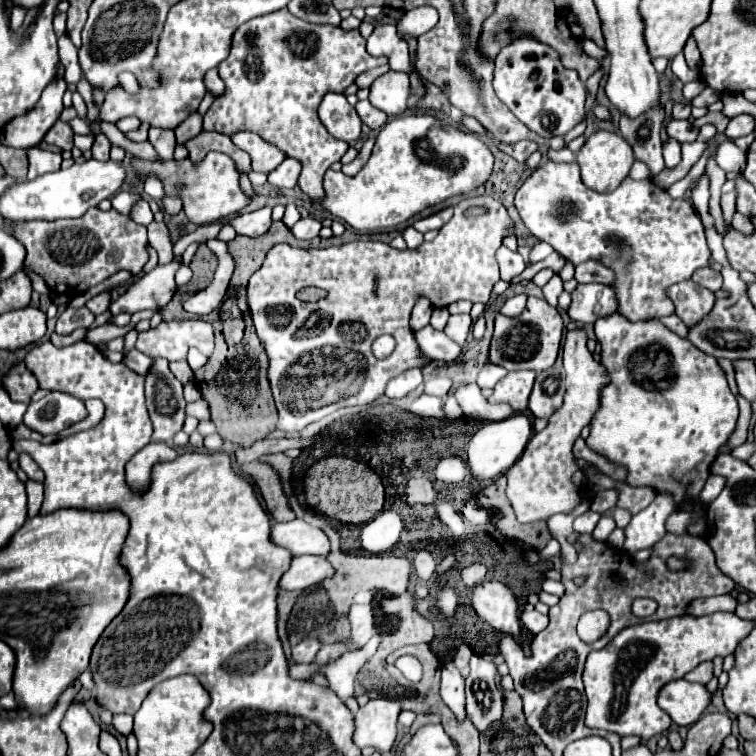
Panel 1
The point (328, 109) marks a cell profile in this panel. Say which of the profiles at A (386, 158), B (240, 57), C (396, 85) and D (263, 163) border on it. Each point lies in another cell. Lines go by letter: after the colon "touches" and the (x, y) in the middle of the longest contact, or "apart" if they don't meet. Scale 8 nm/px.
A: apart
B: touches (322, 121)
C: apart
D: apart

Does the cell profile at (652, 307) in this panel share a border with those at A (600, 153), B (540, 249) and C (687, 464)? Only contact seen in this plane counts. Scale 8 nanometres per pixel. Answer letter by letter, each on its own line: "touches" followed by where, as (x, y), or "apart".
A: touches (591, 188)
B: touches (547, 243)
C: touches (635, 321)

